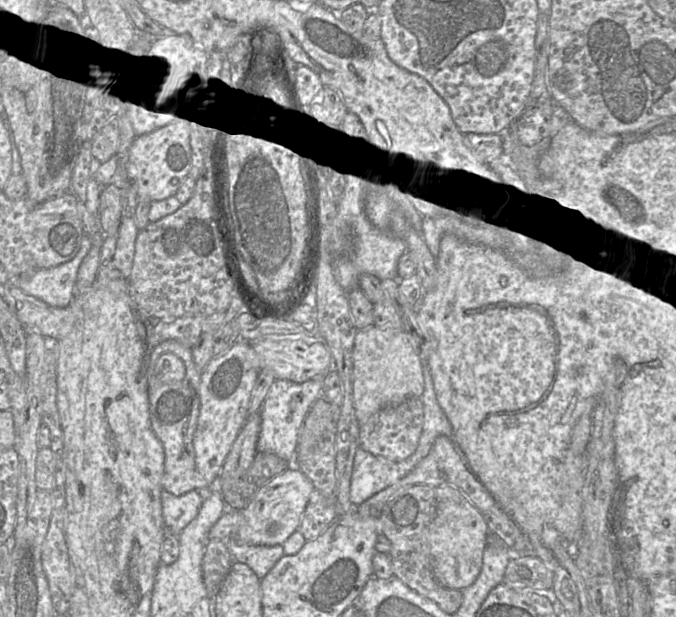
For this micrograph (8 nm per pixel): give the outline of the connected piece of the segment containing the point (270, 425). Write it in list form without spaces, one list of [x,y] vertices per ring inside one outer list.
[[[315,377],[305,382],[294,382],[286,379],[274,381],[259,411],[261,429],[256,445],[257,452],[275,454],[288,462],[288,467],[294,466],[298,436],[311,406],[322,394],[323,378]]]

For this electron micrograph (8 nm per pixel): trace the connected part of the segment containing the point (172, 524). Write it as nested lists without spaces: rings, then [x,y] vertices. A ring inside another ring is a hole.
[[[163,489],[162,513],[168,533],[179,535],[197,517],[203,502],[204,499],[197,490],[175,496]]]

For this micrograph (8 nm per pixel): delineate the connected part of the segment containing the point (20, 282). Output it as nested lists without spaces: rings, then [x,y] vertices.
[[[84,235],[80,250],[70,261],[13,279],[11,283],[50,306],[64,308],[74,300],[78,270],[91,248],[91,239]]]

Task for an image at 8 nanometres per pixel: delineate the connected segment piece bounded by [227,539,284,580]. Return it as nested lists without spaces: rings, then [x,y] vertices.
[[[228,539],[227,546],[234,561],[248,565],[261,580],[284,555],[282,545],[245,545],[235,539]]]

